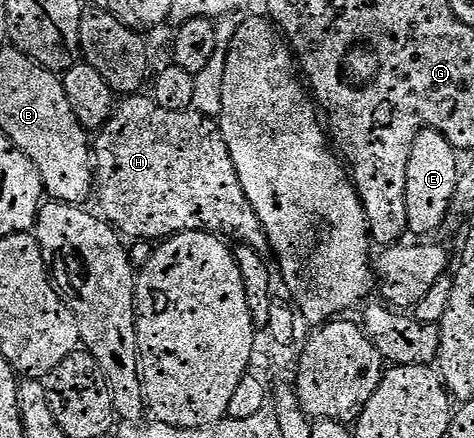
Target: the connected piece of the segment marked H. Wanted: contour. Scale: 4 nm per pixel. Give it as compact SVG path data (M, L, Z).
M130 94L123 100L126 101L117 105L109 123L97 133L98 141L95 139L92 144L96 161L96 200L98 196L106 223L114 225L126 238L135 236L138 240L161 242L181 232L209 232L235 245L246 244L260 253L269 253L266 232L240 184L221 123L195 110L168 110L146 94Z

